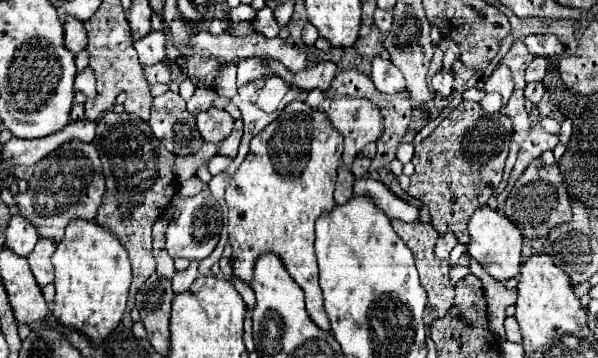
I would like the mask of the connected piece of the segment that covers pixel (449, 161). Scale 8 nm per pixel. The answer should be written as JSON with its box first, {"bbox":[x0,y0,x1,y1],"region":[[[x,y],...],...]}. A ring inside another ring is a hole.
{"bbox":[409,102,513,242],"region":[[[461,102],[421,144],[415,146],[415,174],[409,196],[429,208],[431,226],[439,232],[453,232],[459,242],[469,242],[467,222],[475,210],[487,204],[501,182],[509,152],[513,126],[503,112],[485,114],[477,102]]]}

